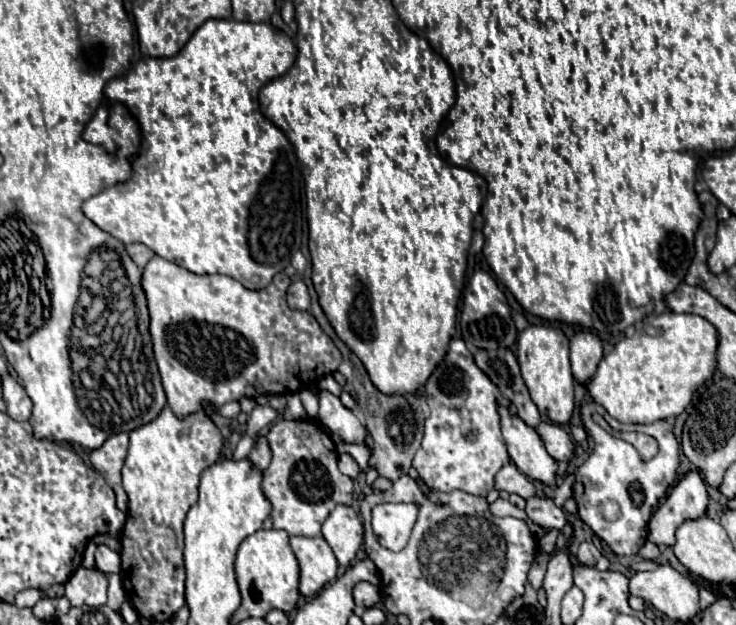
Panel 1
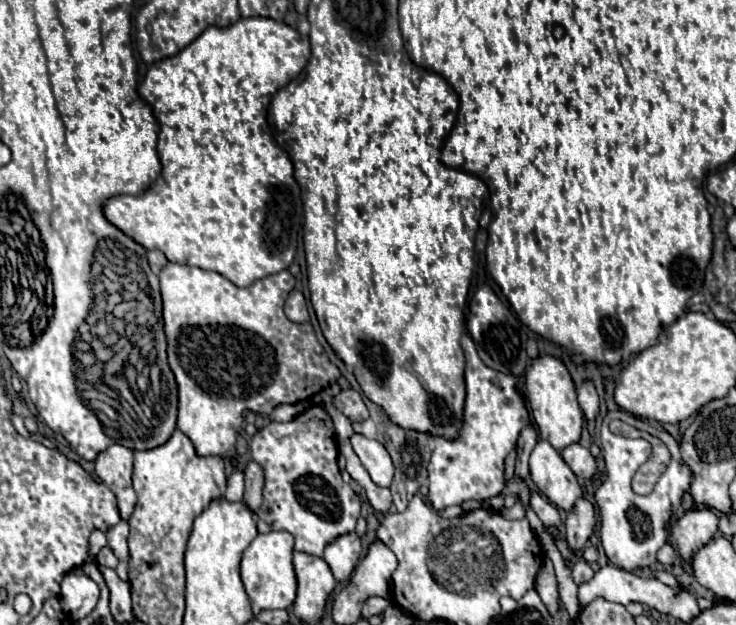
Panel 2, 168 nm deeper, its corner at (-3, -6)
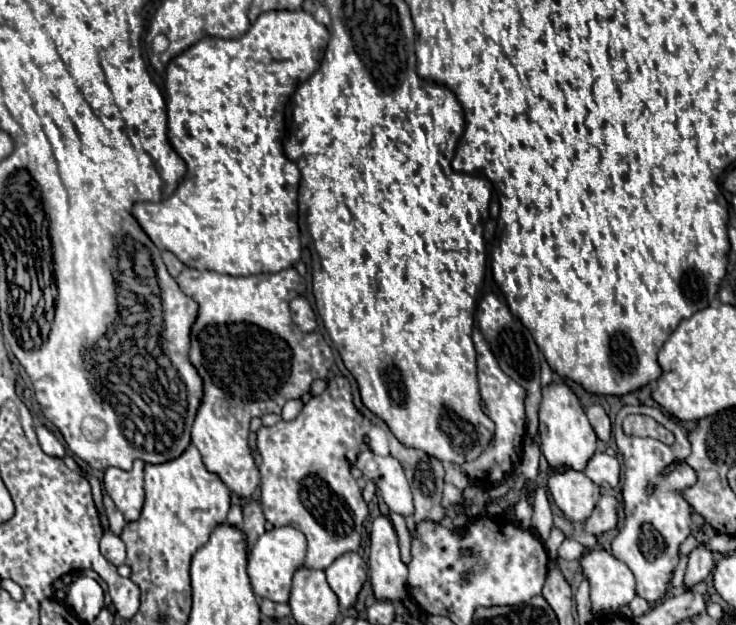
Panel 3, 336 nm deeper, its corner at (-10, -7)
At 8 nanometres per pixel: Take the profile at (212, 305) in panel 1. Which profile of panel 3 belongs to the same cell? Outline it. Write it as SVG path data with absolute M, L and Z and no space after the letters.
M185 268L177 276L177 284L199 304L199 316L191 330L189 358L203 378L205 394L191 430L191 442L201 452L203 464L209 472L217 474L223 484L239 498L251 498L259 486L259 468L255 466L249 452L249 420L269 412L281 414L281 408L287 400L307 394L315 378L327 376L333 364L331 348L319 332L305 334L291 320L289 302L291 298L305 292L305 280L295 268L287 268L277 274L253 274L239 278L209 270Z

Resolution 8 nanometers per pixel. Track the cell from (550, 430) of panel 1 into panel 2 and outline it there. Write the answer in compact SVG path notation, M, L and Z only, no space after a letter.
M572 443L560 451L562 459L568 463L568 467L584 479L592 479L596 475L596 461L590 455L588 449L584 449L580 443Z

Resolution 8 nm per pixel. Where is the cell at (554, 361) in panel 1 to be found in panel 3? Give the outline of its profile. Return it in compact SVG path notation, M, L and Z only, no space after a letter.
M551 384L543 388L543 402L539 410L539 434L543 442L543 456L549 468L557 472L577 470L583 472L591 456L597 452L597 436L577 400L577 396L565 384Z

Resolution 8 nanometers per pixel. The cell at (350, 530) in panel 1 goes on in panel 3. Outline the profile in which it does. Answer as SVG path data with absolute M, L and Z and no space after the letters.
M343 554L327 570L327 584L343 608L353 608L367 580L367 564L359 554Z

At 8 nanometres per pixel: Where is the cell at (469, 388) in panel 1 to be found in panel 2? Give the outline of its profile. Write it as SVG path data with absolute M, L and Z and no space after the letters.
M468 333L462 335L460 345L466 357L466 403L462 427L458 431L458 439L432 435L434 451L428 463L428 499L436 511L450 505L462 505L470 499L490 499L500 495L504 489L504 459L510 451L514 451L516 437L528 421L524 399L520 399L516 391L518 379L486 367Z

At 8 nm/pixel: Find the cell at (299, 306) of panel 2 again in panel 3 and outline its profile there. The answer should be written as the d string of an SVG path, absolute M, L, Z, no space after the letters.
M297 296L291 300L291 312L293 312L293 322L303 330L303 332L313 332L317 328L315 314L309 306L309 302L303 296Z

